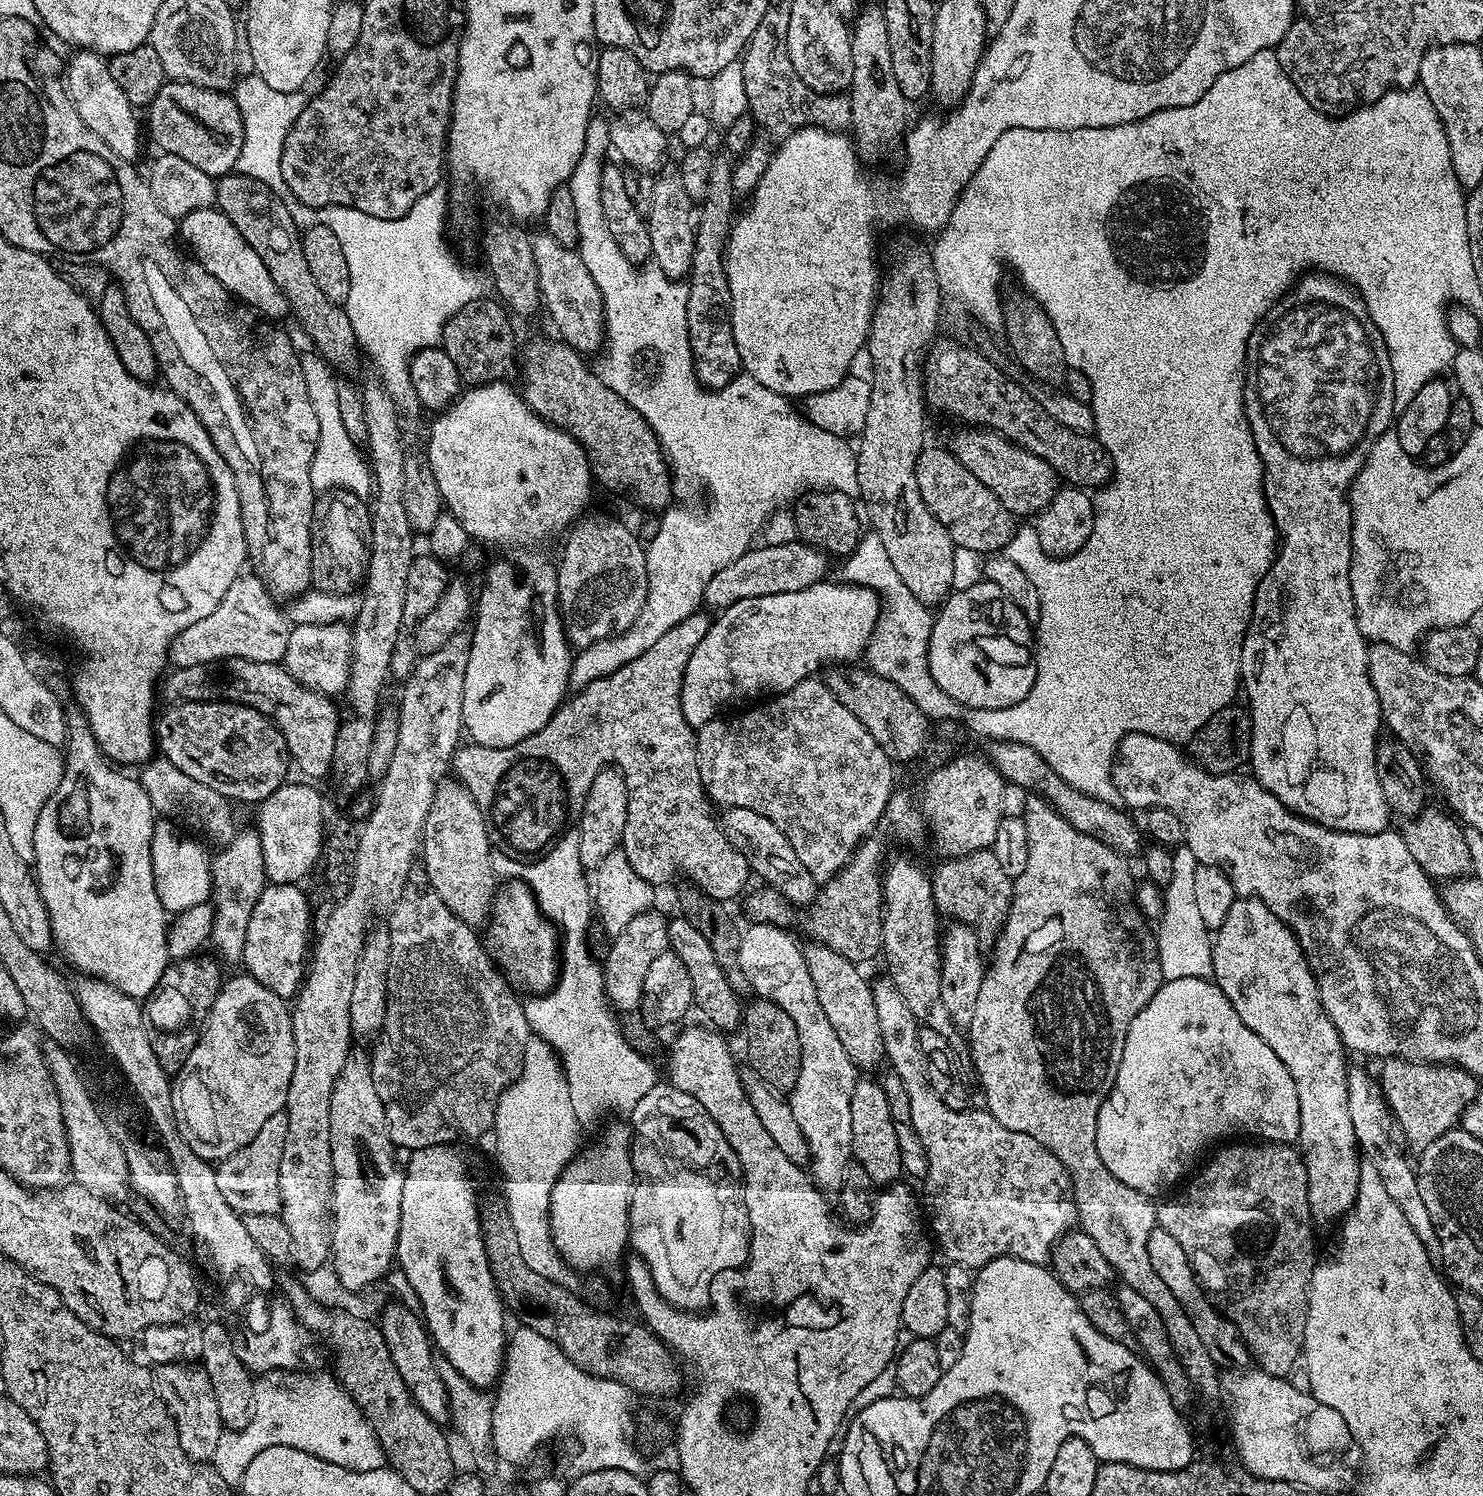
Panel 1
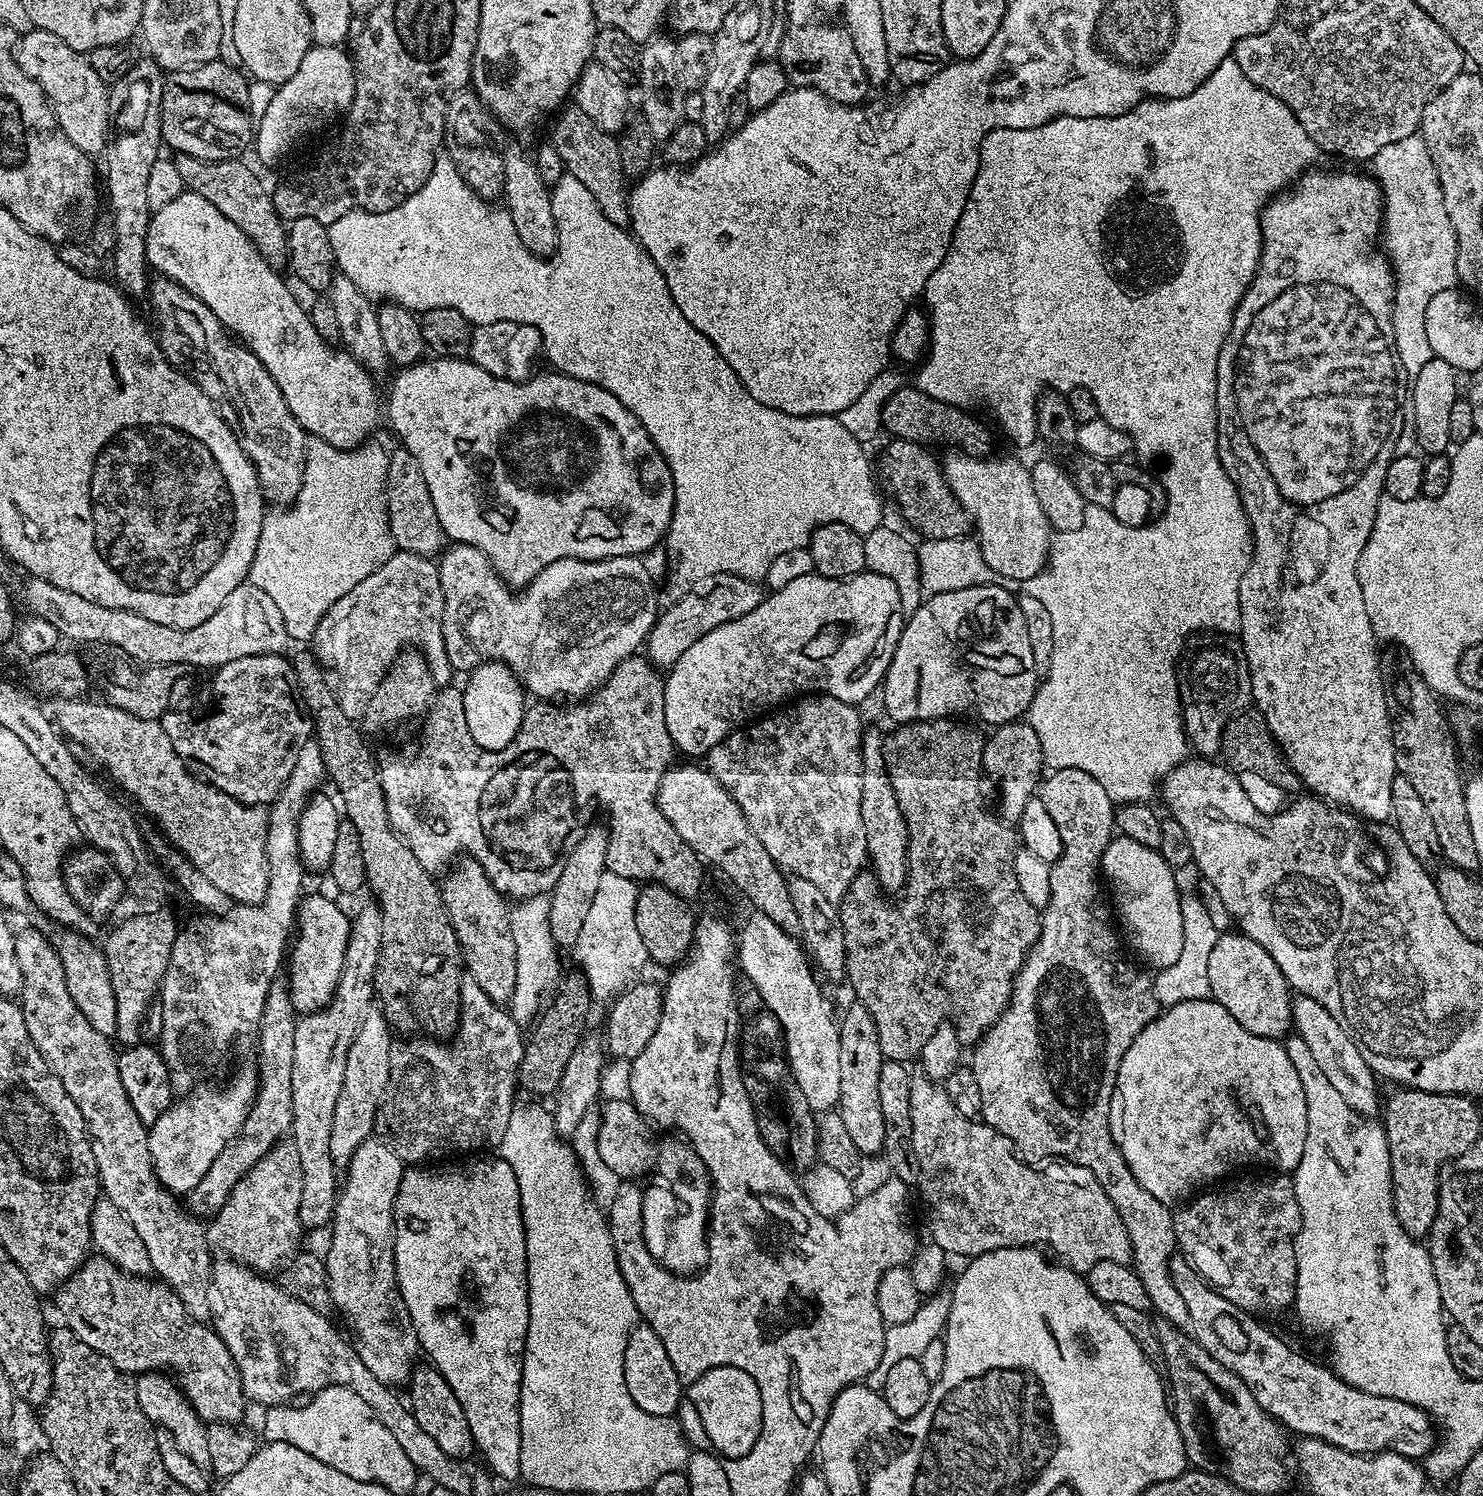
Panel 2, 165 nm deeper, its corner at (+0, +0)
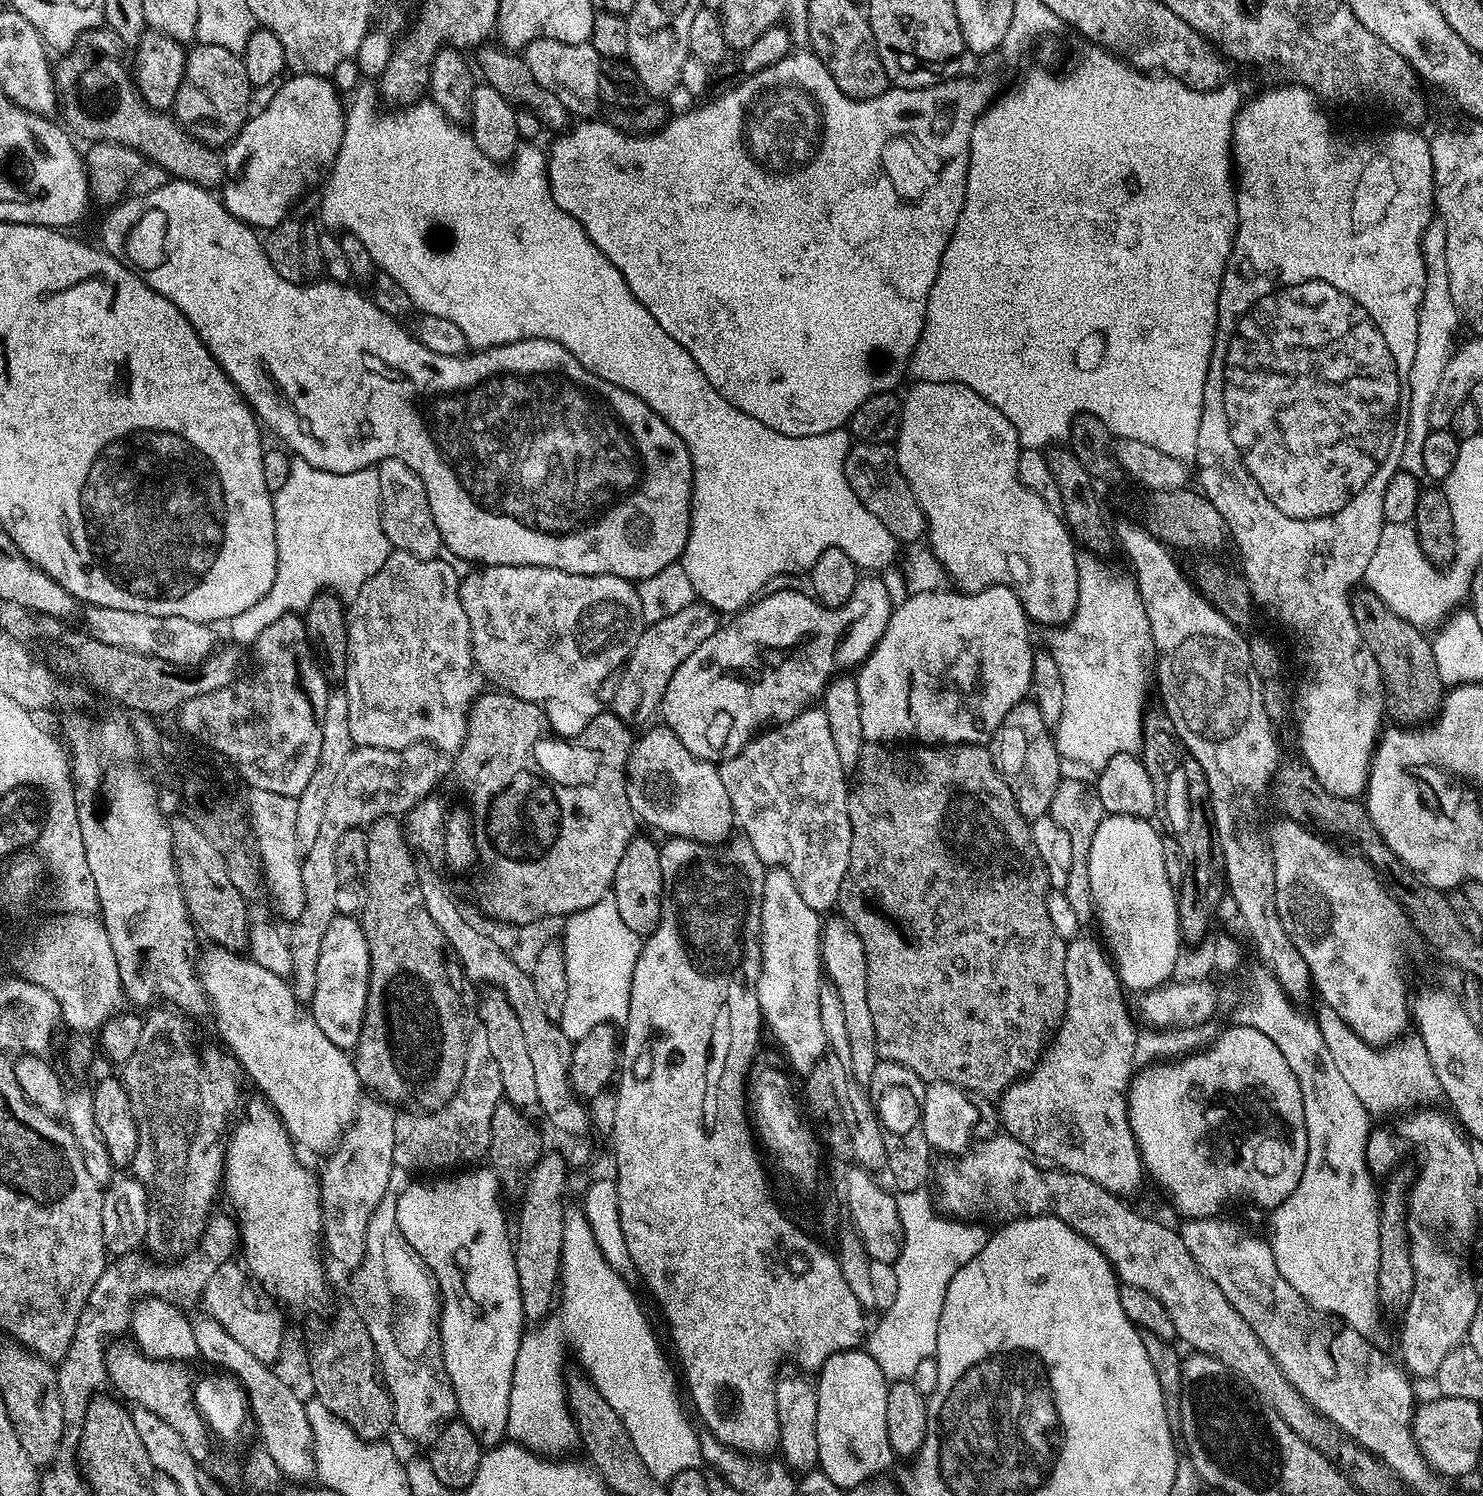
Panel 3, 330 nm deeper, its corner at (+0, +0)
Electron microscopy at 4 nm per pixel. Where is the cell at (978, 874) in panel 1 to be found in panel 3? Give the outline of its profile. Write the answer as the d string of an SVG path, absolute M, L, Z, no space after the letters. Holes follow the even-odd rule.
M941 744L939 746L866 746L860 755L860 761L854 769L854 783L848 793L848 813L850 814L850 830L852 841L850 842L850 862L846 870L846 878L842 878L840 898L838 901L839 915L854 926L858 938L862 938L862 946L866 954L866 966L868 967L868 993L870 994L870 1015L874 1017L874 1034L876 1035L876 1055L881 1060L893 1060L918 1074L918 1078L925 1082L941 1080L950 1082L954 1086L964 1089L969 1094L979 1094L989 1098L999 1097L1005 1090L1015 1084L1017 1080L1028 1075L1036 1067L1040 1057L1044 1055L1046 1038L1051 1037L1060 1027L1066 1010L1066 950L1068 944L1054 930L1048 913L1048 871L1044 869L1042 858L1038 854L1038 846L1034 846L1032 826L1030 821L1023 816L1014 802L1014 794L1010 794L1010 786L1006 786L1004 779L1000 777L1000 771L996 769L996 763L992 760L991 751L984 744Z

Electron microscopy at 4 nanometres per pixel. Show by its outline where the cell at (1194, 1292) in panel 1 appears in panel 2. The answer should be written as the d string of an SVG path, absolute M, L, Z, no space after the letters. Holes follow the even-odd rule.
M1174 1254L1170 1258L1168 1263L1168 1273L1170 1278L1174 1282L1174 1287L1178 1289L1178 1295L1186 1301L1186 1310L1190 1313L1188 1319L1190 1325L1191 1335L1196 1337L1198 1343L1204 1347L1204 1349L1210 1353L1214 1358L1218 1358L1218 1362L1222 1362L1222 1366L1226 1366L1226 1370L1230 1370L1234 1374L1238 1374L1238 1378L1242 1378L1242 1382L1250 1390L1250 1394L1254 1394L1254 1398L1258 1402L1258 1406L1262 1406L1262 1410L1267 1412L1272 1419L1282 1425L1289 1433L1297 1434L1301 1436L1313 1436L1319 1440L1325 1440L1330 1442L1334 1446L1338 1446L1342 1450L1350 1450L1351 1452L1362 1452L1365 1454L1371 1454L1374 1452L1397 1452L1403 1456L1408 1456L1412 1460L1419 1461L1421 1458L1428 1455L1438 1443L1438 1428L1434 1423L1431 1416L1427 1412L1421 1410L1418 1406L1414 1406L1410 1402L1398 1402L1398 1398L1382 1398L1381 1396L1375 1396L1374 1394L1366 1394L1362 1390L1358 1390L1354 1386L1347 1384L1341 1376L1336 1375L1332 1371L1331 1367L1325 1366L1324 1368L1320 1364L1315 1364L1308 1356L1303 1356L1300 1352L1295 1352L1290 1345L1284 1340L1279 1340L1270 1329L1264 1324L1259 1324L1257 1317L1253 1313L1242 1310L1238 1306L1234 1306L1234 1302L1230 1302L1226 1298L1222 1298L1222 1294L1212 1291L1212 1287L1200 1277L1194 1270L1194 1266L1190 1263L1186 1257L1182 1254Z

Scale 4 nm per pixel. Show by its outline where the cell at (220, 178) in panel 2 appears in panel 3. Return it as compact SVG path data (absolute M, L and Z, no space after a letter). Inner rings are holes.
M72 50L67 54L61 55L59 57L60 61L55 61L54 64L54 75L56 77L56 95L58 97L58 112L62 117L64 115L63 123L67 125L69 129L77 137L78 135L84 139L84 142L95 142L97 144L101 144L102 142L114 142L115 144L121 144L122 146L126 146L130 150L134 150L139 154L139 156L143 156L145 161L150 164L157 164L158 166L162 166L162 170L166 170L168 172L169 177L175 178L177 180L185 180L186 182L190 182L194 186L202 186L203 188L207 188L209 190L216 190L223 185L224 182L224 157L221 155L217 149L208 147L207 144L203 144L198 138L194 138L190 133L187 132L184 128L180 127L180 123L176 121L175 115L169 114L167 111L152 108L146 101L142 99L140 96L140 91L136 88L136 82L131 71L128 72L126 69L120 65L121 61L117 59L115 56L99 56L98 54L94 54L93 52L89 52L87 50Z

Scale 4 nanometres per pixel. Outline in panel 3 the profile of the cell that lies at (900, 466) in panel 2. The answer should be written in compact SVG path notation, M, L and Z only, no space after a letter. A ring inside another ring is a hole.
M853 443L846 454L844 463L844 473L846 482L850 482L850 490L894 534L894 538L901 545L907 546L923 541L926 536L926 525L924 522L924 512L918 506L906 478L898 470L898 462L892 444L862 444Z

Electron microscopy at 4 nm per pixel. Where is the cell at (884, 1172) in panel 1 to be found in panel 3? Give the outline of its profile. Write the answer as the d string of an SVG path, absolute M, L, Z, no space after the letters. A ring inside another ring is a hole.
M839 914L832 915L823 921L820 929L820 963L823 975L838 990L838 999L842 1001L842 1007L844 1007L854 1078L858 1078L858 1082L866 1086L872 1081L874 1066L878 1059L874 1017L870 1015L866 954L862 946L862 938L858 938L858 934L849 920L845 920Z

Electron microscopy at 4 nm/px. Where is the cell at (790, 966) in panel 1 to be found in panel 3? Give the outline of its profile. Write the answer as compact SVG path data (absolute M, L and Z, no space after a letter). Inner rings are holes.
M769 867L762 886L760 974L755 982L756 997L763 1023L772 1027L793 1073L811 1072L826 1056L826 1034L822 1034L822 1018L818 1014L818 994L822 983L821 927L821 913L806 906L788 871Z

